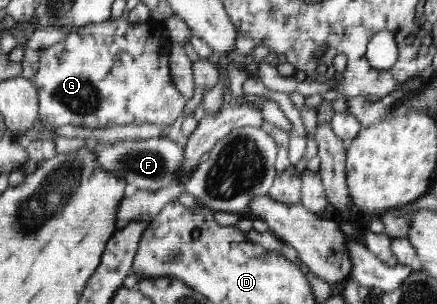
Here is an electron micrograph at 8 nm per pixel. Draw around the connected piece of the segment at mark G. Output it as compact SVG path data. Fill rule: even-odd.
M123 17L109 18L99 24L79 27L62 41L40 51L39 70L35 74L38 116L45 130L65 124L85 128L124 124L171 125L183 112L186 98L181 94L171 76L169 50L172 42L167 36L164 22L158 17L132 23Z

